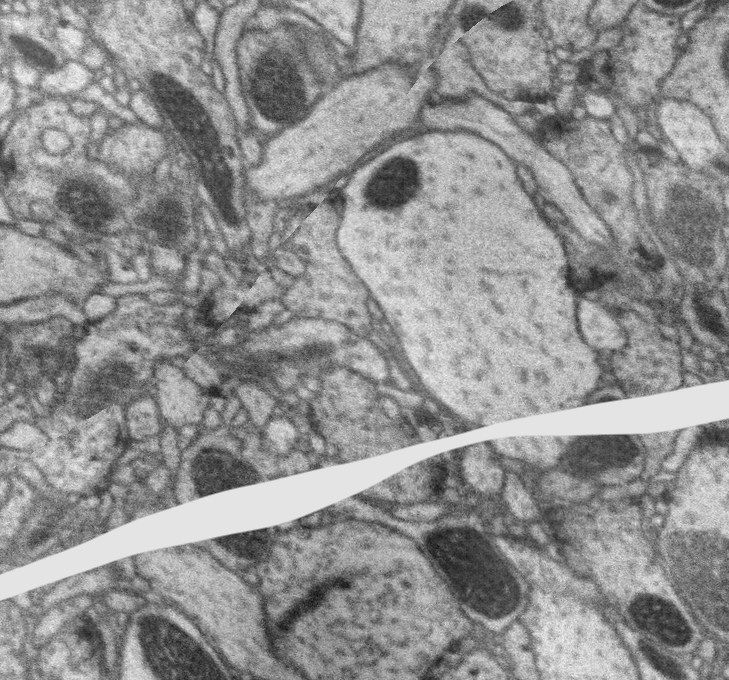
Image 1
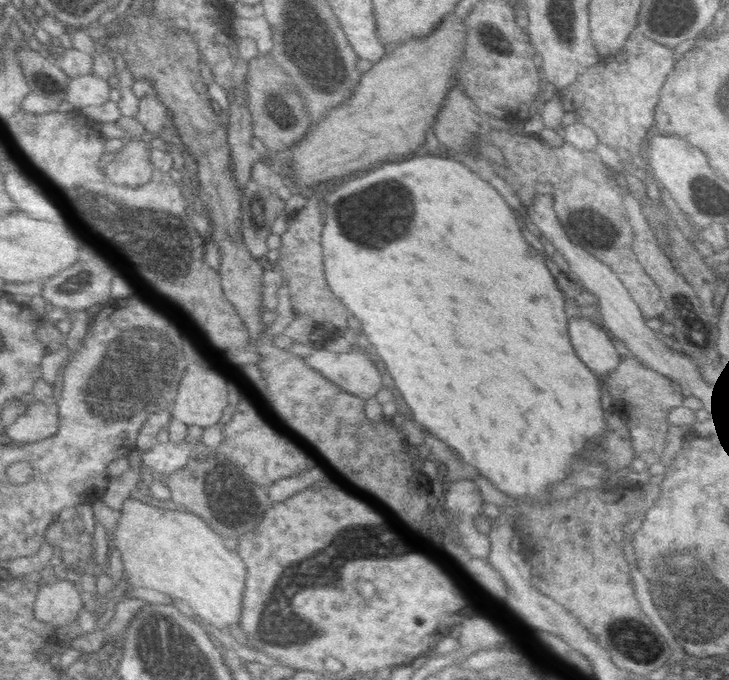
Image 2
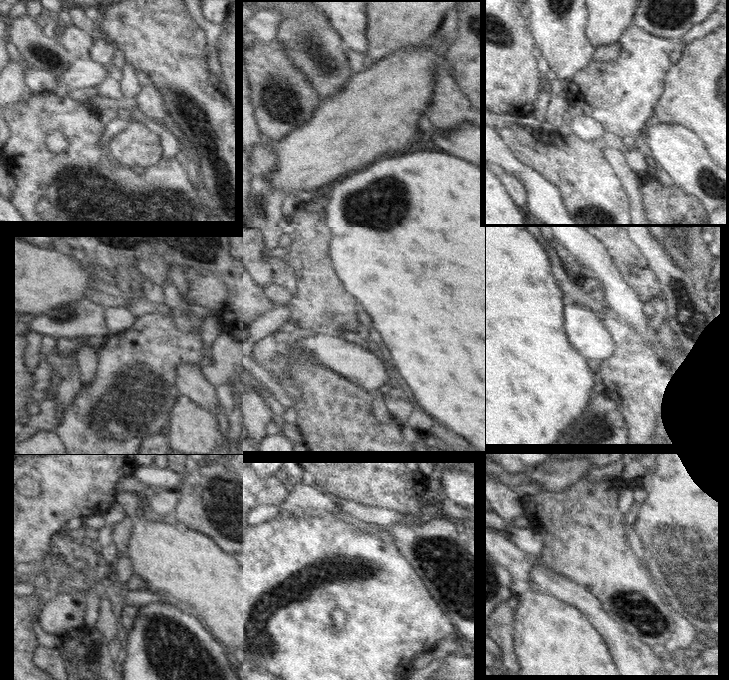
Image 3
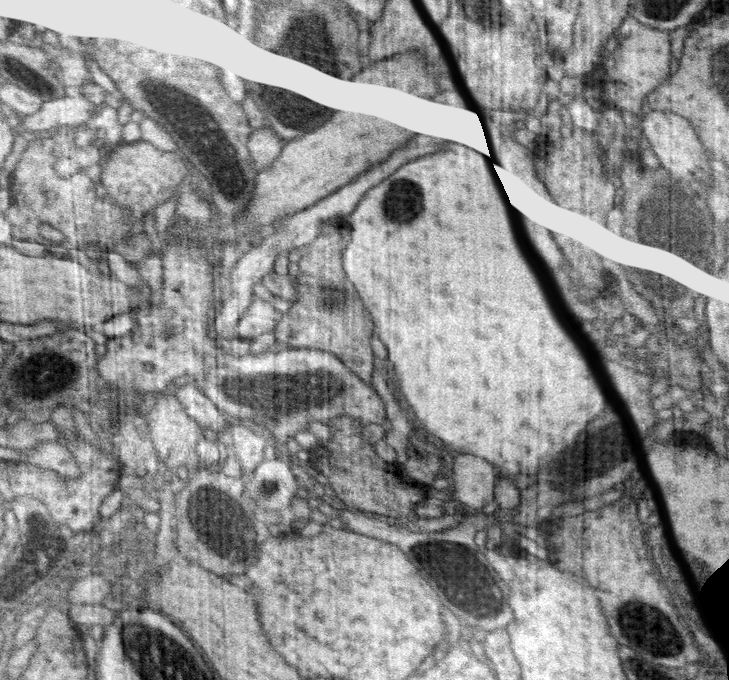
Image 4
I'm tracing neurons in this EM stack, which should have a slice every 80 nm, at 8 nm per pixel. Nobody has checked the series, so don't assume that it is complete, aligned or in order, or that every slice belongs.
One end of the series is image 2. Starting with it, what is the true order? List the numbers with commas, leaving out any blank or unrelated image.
2, 3, 1, 4

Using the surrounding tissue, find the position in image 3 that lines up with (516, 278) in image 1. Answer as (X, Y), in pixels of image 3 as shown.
(501, 289)

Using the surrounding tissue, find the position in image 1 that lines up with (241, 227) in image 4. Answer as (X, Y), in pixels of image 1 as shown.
(222, 217)

